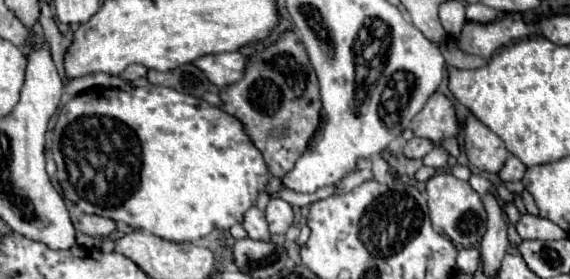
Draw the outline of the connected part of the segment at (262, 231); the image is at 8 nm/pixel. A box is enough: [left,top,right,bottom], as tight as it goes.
[244,207,270,241]

